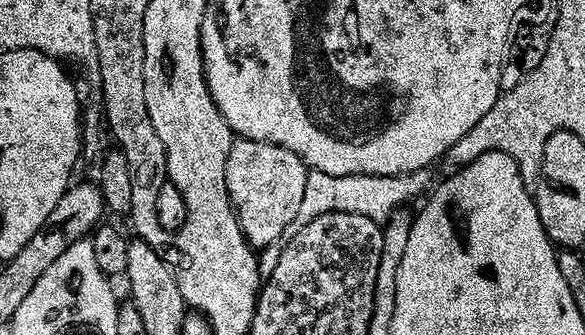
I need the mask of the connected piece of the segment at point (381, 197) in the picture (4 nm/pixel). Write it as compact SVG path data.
M315 171L309 172L306 199L302 199L299 220L307 223L322 215L349 213L384 223L399 205L406 204L411 197L423 198L433 188L432 175L431 172L425 171L412 173L409 177L335 177Z

